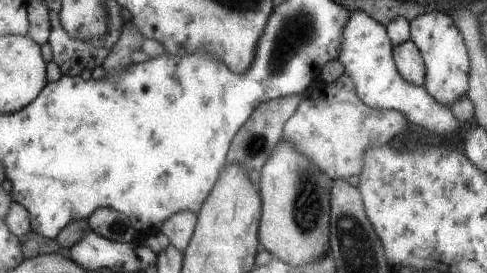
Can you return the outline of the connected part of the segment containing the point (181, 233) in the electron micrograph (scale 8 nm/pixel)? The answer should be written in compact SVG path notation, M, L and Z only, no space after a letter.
M180 210L172 214L166 222L162 222L159 231L168 236L170 244L184 252L194 236L195 226L198 224L198 214L190 210Z

